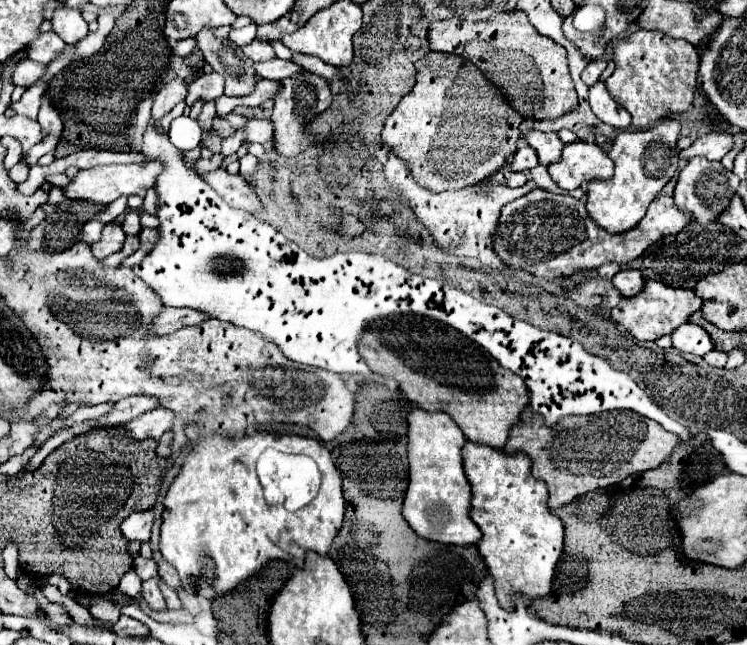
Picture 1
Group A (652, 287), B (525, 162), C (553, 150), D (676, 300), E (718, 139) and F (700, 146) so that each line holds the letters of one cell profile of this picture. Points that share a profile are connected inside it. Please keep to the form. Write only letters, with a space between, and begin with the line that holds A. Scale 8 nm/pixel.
A D
B
C
E F

